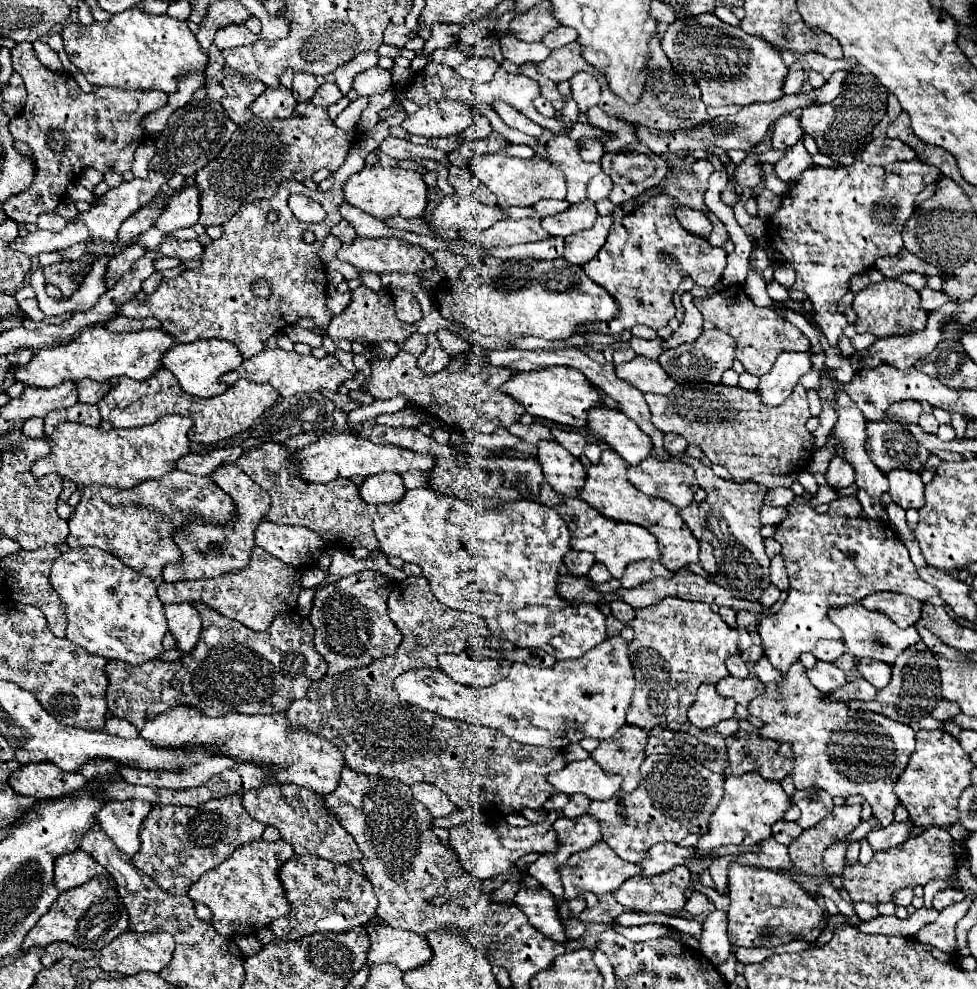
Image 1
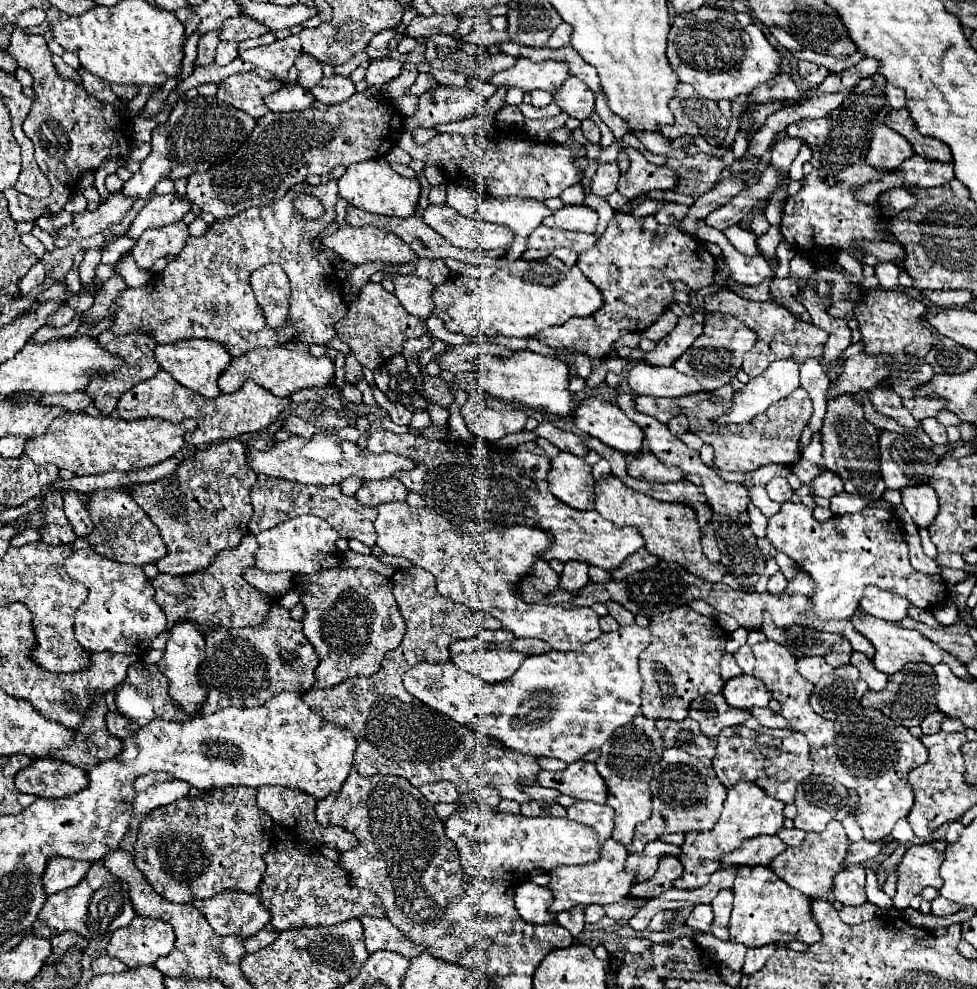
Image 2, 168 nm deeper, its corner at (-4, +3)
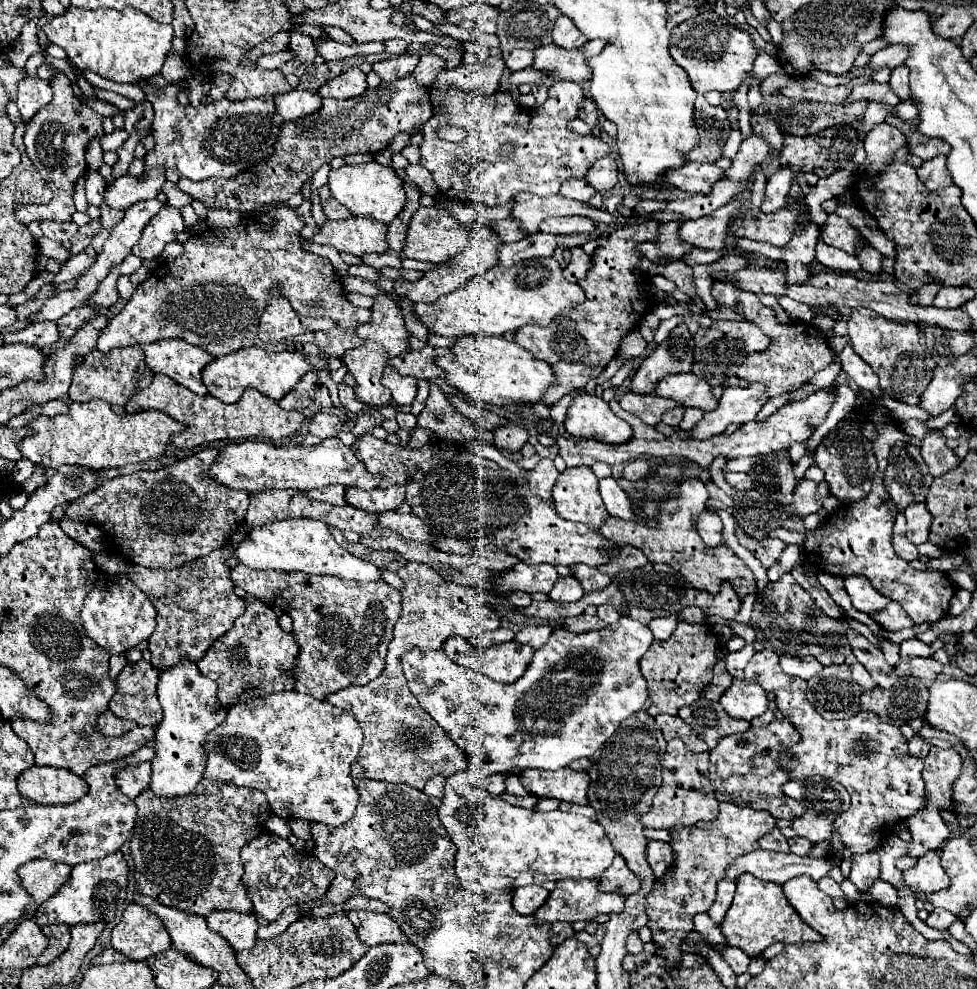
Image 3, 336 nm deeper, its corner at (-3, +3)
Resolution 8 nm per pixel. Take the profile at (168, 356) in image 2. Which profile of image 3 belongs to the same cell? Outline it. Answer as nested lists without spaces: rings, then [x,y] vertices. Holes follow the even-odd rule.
[[[157,340],[151,344],[141,344],[141,348],[145,354],[145,364],[151,372],[165,374],[199,396],[207,394],[207,388],[201,382],[201,370],[213,360],[213,356],[209,356],[203,348],[185,340]]]

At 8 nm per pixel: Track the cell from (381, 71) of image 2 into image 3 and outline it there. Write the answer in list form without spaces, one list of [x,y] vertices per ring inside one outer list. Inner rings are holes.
[[[401,54],[373,64],[373,72],[381,76],[381,80],[395,80],[405,74],[411,74],[419,62],[417,54]]]

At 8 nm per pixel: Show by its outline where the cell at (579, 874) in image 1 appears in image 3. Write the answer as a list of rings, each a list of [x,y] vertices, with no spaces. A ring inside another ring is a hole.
[[[561,880],[555,890],[549,894],[547,902],[533,914],[537,924],[553,924],[553,922],[577,922],[577,920],[593,920],[599,914],[613,914],[623,910],[625,896],[619,892],[605,894],[599,892],[595,880]]]

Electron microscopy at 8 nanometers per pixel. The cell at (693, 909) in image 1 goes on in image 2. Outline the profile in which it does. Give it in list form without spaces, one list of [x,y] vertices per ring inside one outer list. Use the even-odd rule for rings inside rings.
[[[710,904],[694,906],[694,910],[690,912],[690,916],[686,920],[686,926],[700,930],[700,932],[708,932],[710,924],[712,924],[712,906]]]

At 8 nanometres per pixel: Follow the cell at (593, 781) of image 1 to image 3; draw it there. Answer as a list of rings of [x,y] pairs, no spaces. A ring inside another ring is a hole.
[[[571,768],[551,770],[523,770],[519,774],[525,790],[537,798],[555,798],[571,804],[587,804],[589,776]]]

